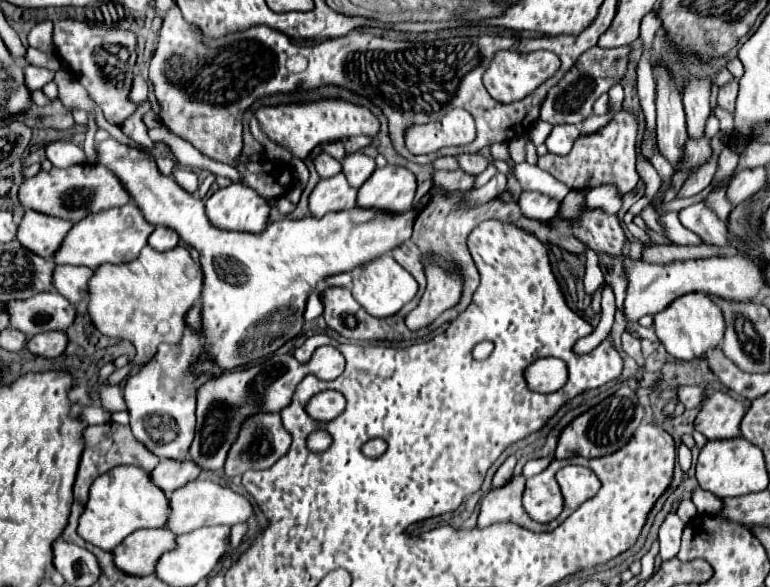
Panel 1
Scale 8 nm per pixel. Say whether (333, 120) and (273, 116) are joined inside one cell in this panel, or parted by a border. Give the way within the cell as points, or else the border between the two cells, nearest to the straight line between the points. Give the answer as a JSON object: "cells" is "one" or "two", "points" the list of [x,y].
{"cells":"one","points":[[330,121],[296,112]]}

